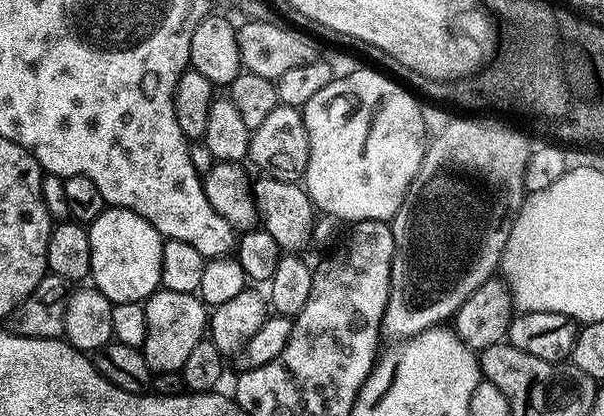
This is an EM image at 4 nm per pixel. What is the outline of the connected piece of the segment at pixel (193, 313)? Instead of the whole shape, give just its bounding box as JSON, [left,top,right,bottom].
[143,288,207,373]

